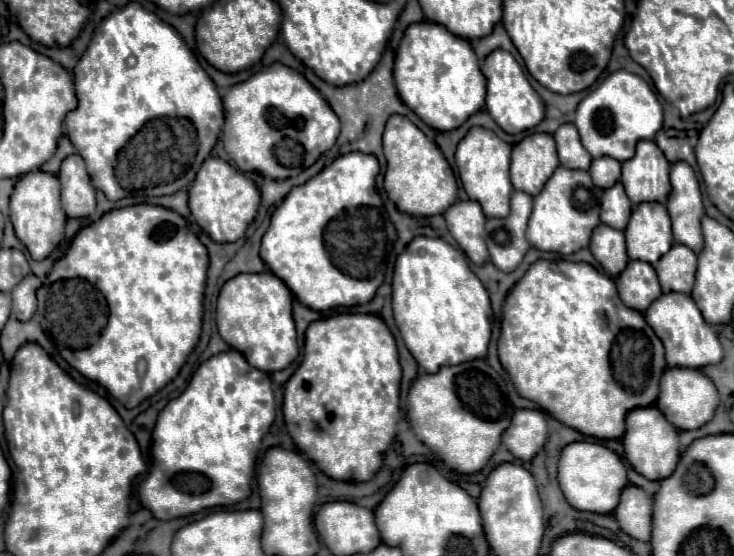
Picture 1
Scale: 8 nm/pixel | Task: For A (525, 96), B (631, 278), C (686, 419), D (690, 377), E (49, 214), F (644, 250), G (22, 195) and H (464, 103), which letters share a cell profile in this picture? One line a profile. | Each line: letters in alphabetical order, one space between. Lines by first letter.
A
B
C D
E G
F
H

